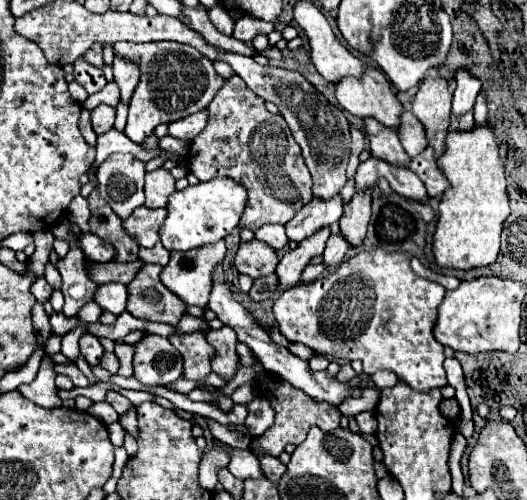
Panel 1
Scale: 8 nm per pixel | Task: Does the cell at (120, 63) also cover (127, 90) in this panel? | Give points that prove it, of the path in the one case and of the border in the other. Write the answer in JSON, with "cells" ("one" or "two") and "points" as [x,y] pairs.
{"cells":"one","points":[[126,89]]}

